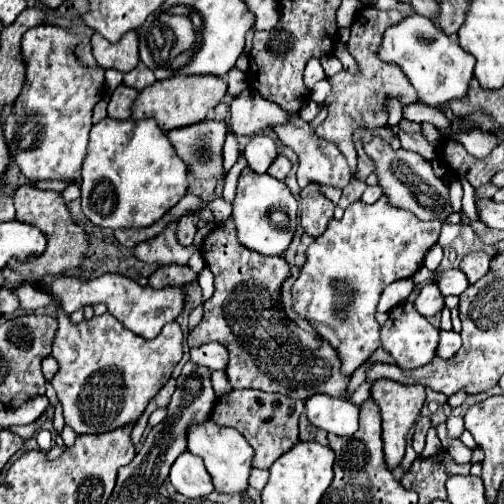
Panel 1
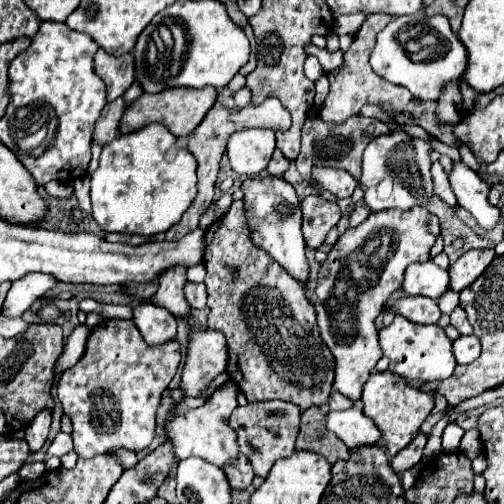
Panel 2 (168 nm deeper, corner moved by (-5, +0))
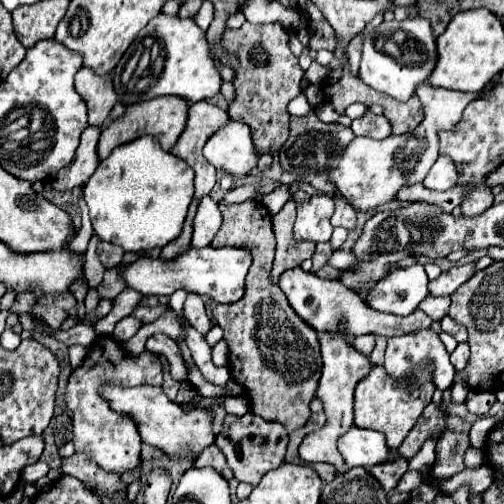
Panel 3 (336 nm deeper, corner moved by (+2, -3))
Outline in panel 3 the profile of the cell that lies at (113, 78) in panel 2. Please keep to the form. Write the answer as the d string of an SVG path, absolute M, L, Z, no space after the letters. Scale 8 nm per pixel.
M83 67L75 75L75 89L87 105L87 123L103 127L109 117L109 111L117 103L111 75L95 75L89 67Z

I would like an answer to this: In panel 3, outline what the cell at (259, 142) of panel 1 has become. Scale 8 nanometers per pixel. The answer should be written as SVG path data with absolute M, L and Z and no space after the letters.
M237 121L225 123L225 127L219 127L205 143L203 157L215 169L223 169L233 177L247 177L257 165L257 153L249 127Z

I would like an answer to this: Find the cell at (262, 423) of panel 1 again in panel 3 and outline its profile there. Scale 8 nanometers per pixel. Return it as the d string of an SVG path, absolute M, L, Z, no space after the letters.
M247 413L241 419L227 415L223 431L217 435L215 445L227 457L227 463L229 463L237 481L257 485L267 471L277 469L283 463L287 439L289 439L287 431L281 423L269 423L269 421L265 421L253 413Z

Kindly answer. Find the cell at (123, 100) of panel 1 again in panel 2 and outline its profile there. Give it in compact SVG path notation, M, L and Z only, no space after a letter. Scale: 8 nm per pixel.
M116 98L104 106L104 110L96 122L96 130L94 130L94 138L100 144L106 144L118 136L118 124L120 124L124 110L126 110L124 98Z

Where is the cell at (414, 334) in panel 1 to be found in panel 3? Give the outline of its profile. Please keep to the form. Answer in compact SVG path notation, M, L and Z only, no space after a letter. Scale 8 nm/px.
M431 329L419 331L419 333L409 333L409 335L399 335L399 337L391 337L387 351L385 351L385 369L391 377L395 379L411 379L413 373L423 365L423 361L431 361L433 363L433 383L439 389L449 389L453 385L453 377L455 377L455 369L449 363L449 353L445 351L445 345L441 343L439 335Z

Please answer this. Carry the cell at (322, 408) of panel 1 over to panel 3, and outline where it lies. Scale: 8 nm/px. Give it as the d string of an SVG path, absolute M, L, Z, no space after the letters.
M351 427L339 439L339 451L347 467L373 467L395 459L393 451L385 443L385 435L359 427Z

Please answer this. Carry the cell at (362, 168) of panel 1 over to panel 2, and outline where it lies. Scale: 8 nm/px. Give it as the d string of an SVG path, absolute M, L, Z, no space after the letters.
M314 116L314 118L308 118L304 128L302 128L302 150L296 158L296 168L300 170L300 176L304 180L312 180L310 178L310 166L312 164L330 164L330 166L336 166L336 168L344 168L348 170L356 180L360 180L360 156L364 152L364 140L360 130L364 130L366 126L370 124L376 124L376 136L380 134L388 134L390 128L382 122L376 122L372 118L362 118L362 116L352 116L348 118L344 124L340 126L332 126L332 124L326 124L322 122L322 118Z

